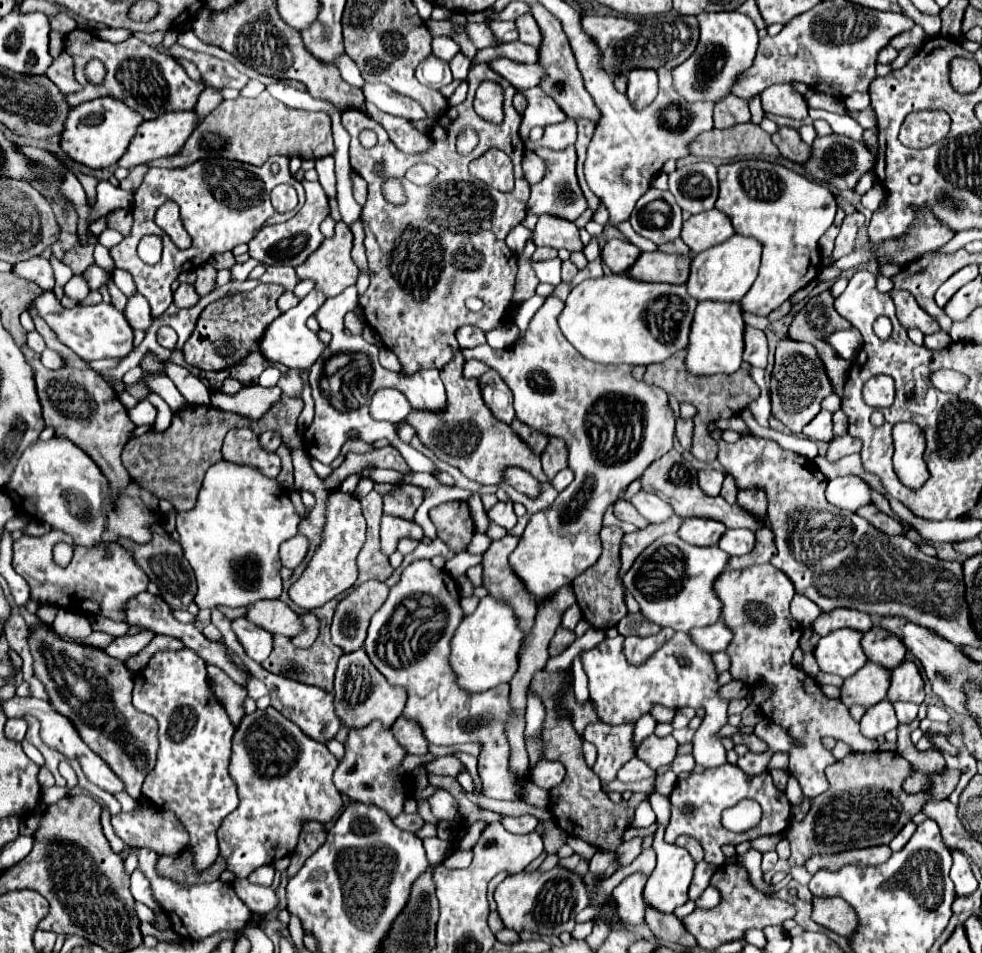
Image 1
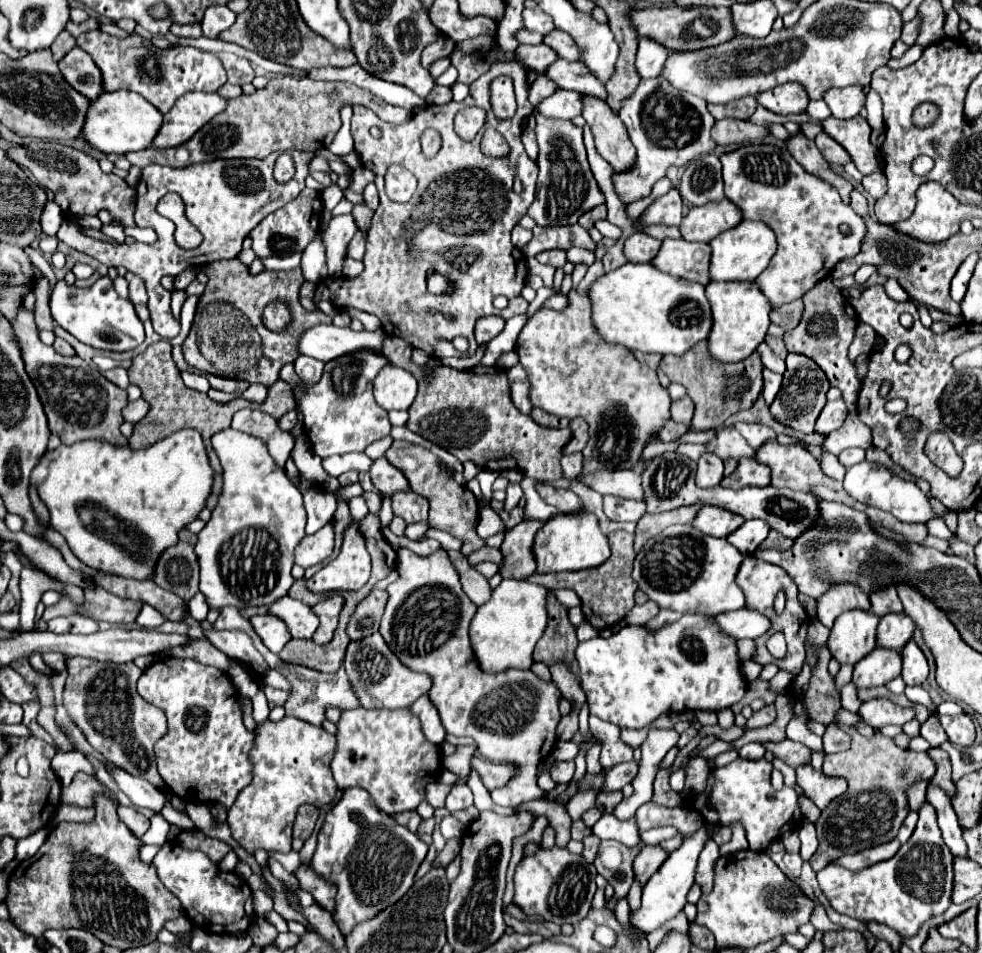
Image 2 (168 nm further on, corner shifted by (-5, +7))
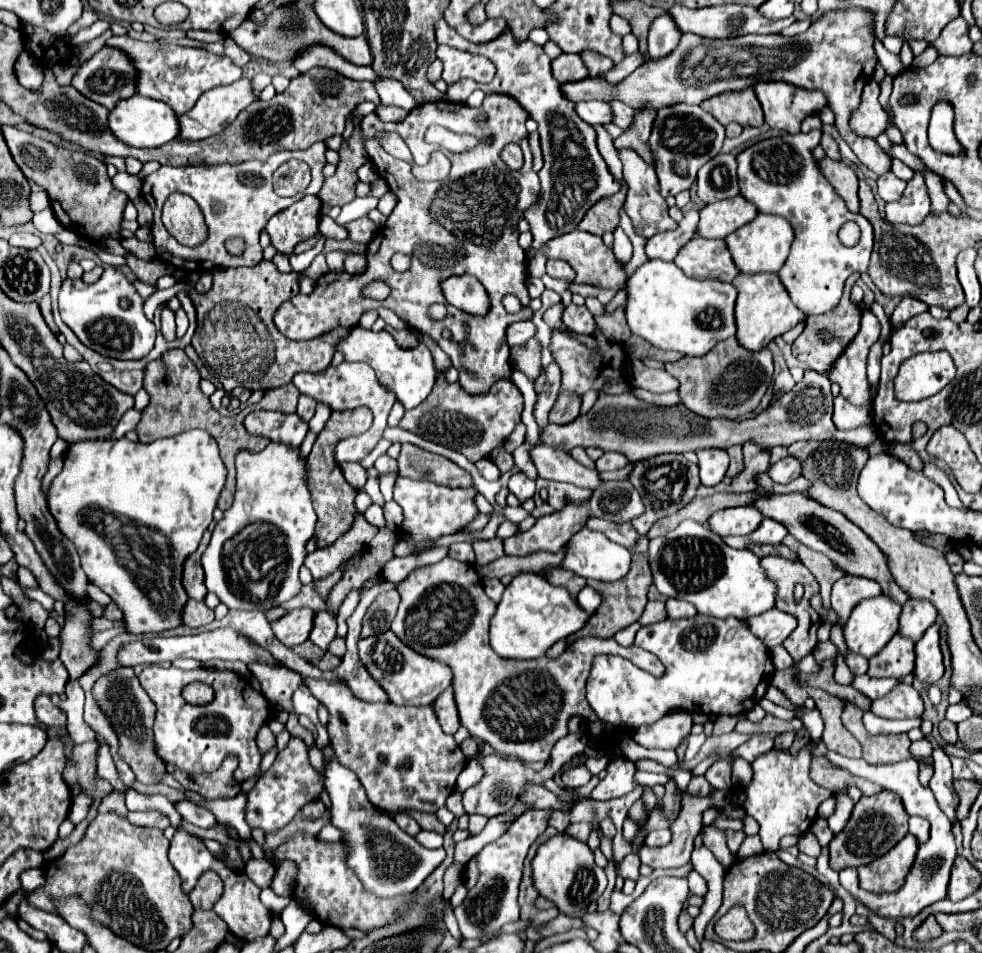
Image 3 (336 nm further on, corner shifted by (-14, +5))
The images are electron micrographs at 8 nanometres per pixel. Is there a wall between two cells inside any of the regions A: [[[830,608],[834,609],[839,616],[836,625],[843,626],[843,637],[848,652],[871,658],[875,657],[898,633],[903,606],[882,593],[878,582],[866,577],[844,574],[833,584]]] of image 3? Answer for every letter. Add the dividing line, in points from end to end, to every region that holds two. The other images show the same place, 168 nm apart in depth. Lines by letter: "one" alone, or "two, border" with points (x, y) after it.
A: two, border (881, 593), (860, 600), (851, 609), (843, 626)

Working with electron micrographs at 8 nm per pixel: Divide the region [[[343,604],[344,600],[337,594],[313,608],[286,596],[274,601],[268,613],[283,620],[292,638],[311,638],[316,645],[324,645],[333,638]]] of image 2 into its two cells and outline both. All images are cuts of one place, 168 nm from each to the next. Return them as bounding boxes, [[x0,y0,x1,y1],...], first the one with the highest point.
[[310,594,344,645],[268,596,319,639]]

